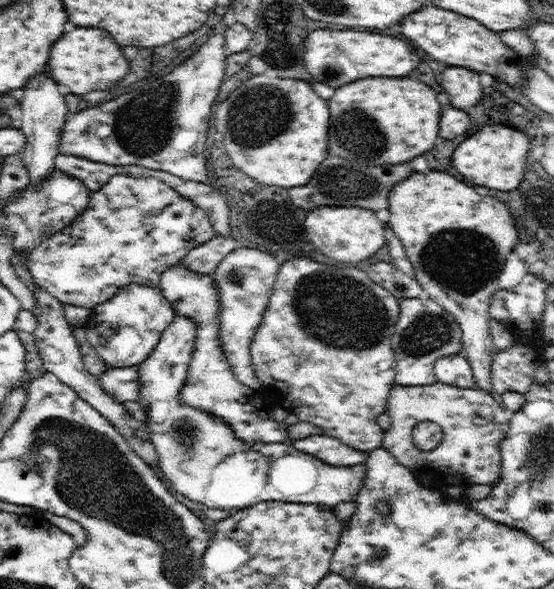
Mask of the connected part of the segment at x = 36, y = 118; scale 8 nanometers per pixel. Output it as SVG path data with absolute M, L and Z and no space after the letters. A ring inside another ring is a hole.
M39 73L32 76L23 87L24 96L19 100L22 110L22 123L20 129L26 136L27 144L23 153L23 160L34 188L38 186L55 170L55 159L59 154L60 132L66 123L69 109L64 101L64 95L60 95L58 85L50 79L48 73Z

